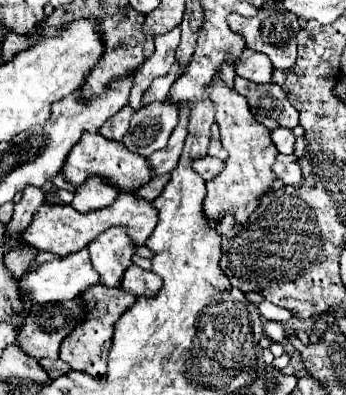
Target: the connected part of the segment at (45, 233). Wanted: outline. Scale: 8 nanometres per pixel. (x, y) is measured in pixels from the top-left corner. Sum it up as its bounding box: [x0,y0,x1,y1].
[20,192,158,256]

